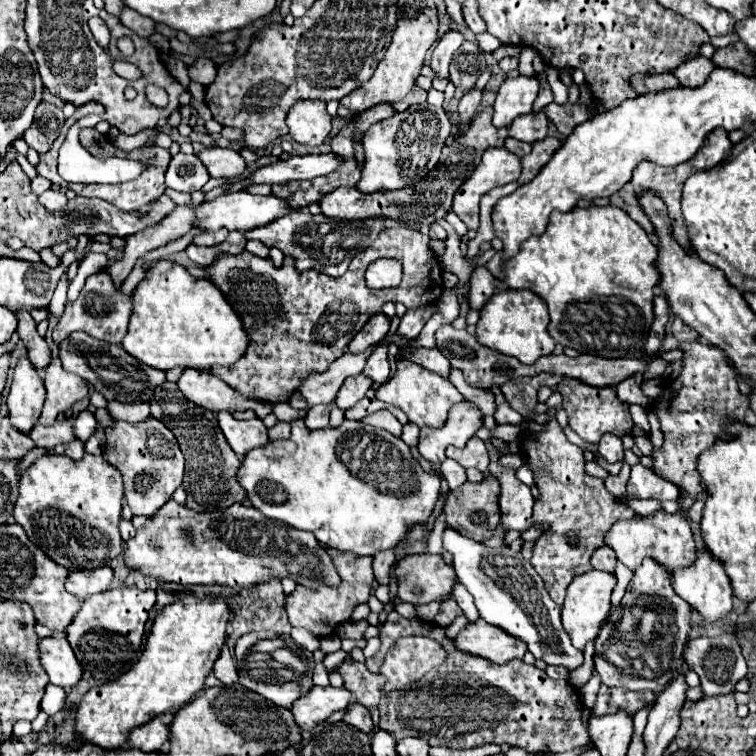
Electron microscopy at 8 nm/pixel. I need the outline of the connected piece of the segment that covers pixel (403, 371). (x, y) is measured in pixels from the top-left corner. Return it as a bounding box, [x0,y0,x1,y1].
[376,360,462,428]

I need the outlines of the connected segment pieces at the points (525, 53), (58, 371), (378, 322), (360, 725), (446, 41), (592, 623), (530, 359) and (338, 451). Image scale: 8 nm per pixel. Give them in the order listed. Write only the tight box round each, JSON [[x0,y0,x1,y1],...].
[[518,46,537,76],[38,358,88,424],[348,314,390,354],[344,704,376,734],[430,29,464,78],[562,570,616,650],[476,290,556,364],[238,420,440,556]]

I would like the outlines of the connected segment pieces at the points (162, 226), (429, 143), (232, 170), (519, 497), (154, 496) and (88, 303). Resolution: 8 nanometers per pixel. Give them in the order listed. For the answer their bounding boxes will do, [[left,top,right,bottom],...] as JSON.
[[108,206,194,286],[358,102,450,192],[198,148,246,178],[490,462,534,530],[104,418,184,516],[52,272,132,344]]

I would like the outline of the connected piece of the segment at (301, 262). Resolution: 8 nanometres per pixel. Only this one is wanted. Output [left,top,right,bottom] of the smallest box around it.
[246,210,388,276]

